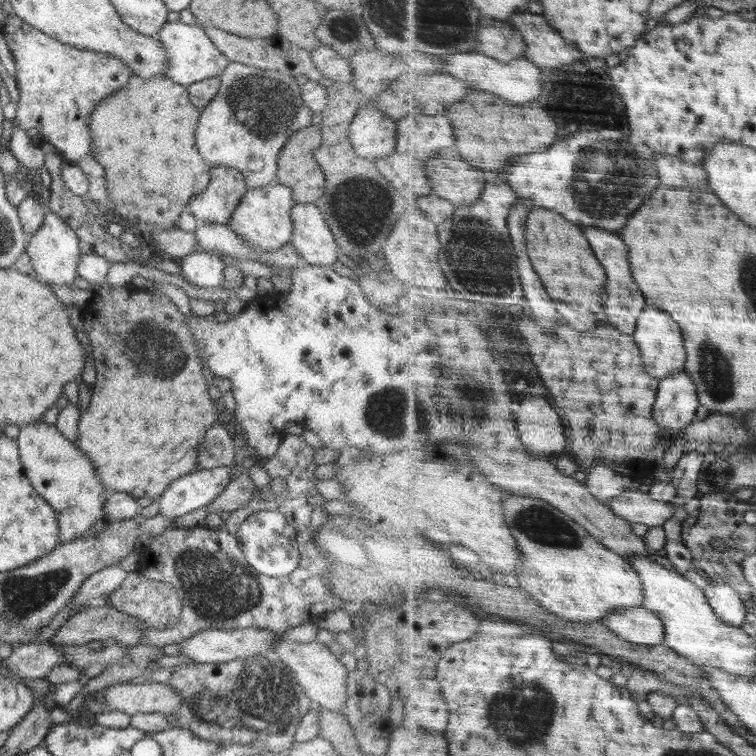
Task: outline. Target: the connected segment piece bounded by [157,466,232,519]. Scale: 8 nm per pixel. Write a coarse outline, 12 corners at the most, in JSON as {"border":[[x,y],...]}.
{"border":[[231,466],[197,469],[157,498],[168,519],[209,504],[231,481]]}

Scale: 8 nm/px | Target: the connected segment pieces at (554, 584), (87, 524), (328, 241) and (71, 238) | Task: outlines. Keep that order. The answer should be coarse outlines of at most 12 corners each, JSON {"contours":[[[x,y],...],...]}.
{"contours":[[[504,498],[518,581],[554,617],[644,607],[629,559],[542,498]],[[54,425],[19,428],[24,474],[60,542],[105,519],[107,488]],[[296,203],[290,244],[303,263],[332,266],[338,243],[315,203]],[[57,214],[28,236],[34,274],[75,287],[83,252]]]}

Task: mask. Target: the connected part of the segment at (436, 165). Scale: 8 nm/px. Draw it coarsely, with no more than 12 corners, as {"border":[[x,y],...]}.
{"border":[[462,158],[428,162],[433,190],[460,206],[483,196],[488,172]]}

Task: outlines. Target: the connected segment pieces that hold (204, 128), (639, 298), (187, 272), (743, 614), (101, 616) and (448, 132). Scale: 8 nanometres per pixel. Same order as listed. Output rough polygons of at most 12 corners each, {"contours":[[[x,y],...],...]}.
{"contours":[[[232,62],[201,110],[196,148],[248,187],[312,124],[285,72]],[[619,233],[587,237],[608,268],[605,308],[624,334],[639,329],[648,303]],[[195,250],[180,258],[181,274],[192,286],[219,289],[224,261]],[[730,582],[705,588],[714,610],[728,624],[742,627],[748,608]],[[112,605],[77,611],[54,644],[114,639],[130,648],[148,626]],[[448,116],[396,122],[398,152],[438,152],[456,144]]]}

